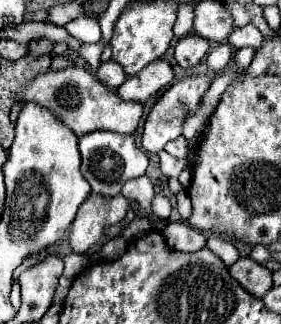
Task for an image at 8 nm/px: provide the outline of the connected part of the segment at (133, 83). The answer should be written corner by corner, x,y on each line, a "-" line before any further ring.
156,60
142,68
136,76
128,76
124,84
116,90
122,100
132,100
144,104
150,96
166,88
174,80
174,72
166,60

